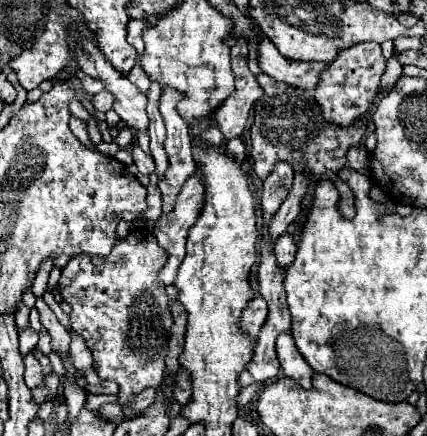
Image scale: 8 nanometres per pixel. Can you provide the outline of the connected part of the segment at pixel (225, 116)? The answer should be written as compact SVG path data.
M244 57L232 59L232 73L234 73L234 79L236 79L236 91L212 113L212 123L216 123L218 129L224 135L222 147L230 139L242 135L252 105L264 93L262 87L256 83L254 75L248 71L246 63L248 61Z

